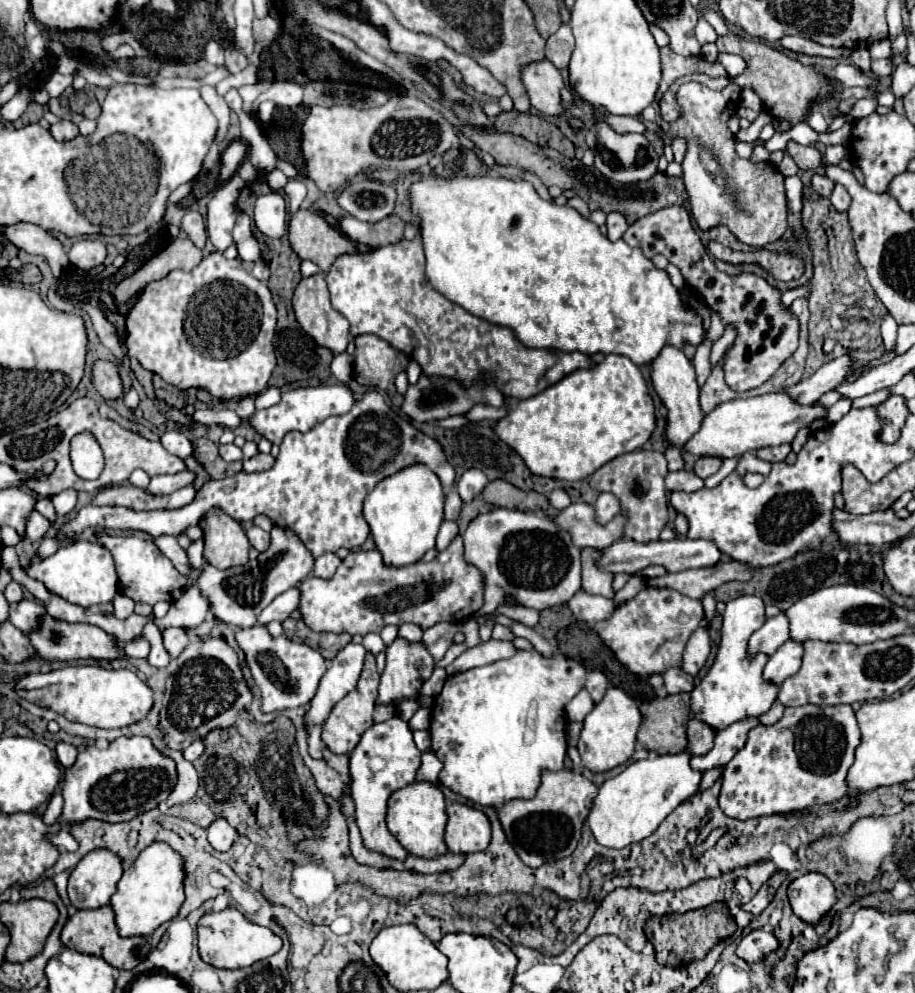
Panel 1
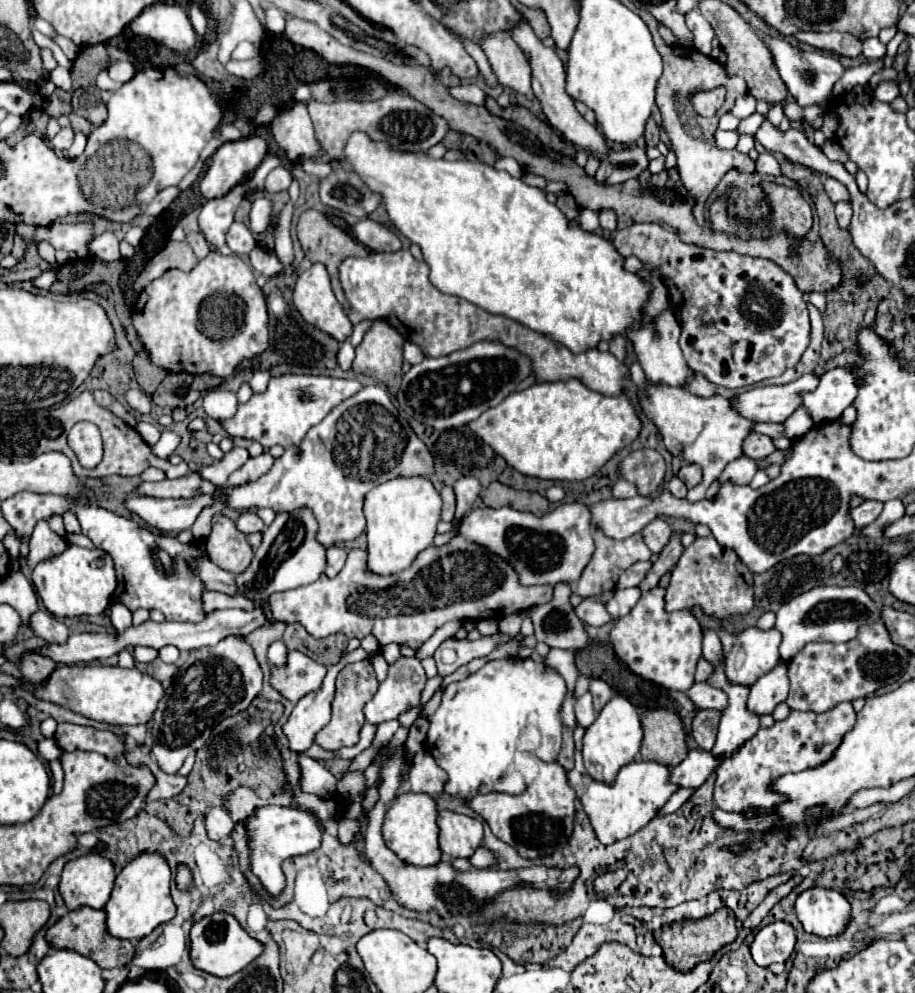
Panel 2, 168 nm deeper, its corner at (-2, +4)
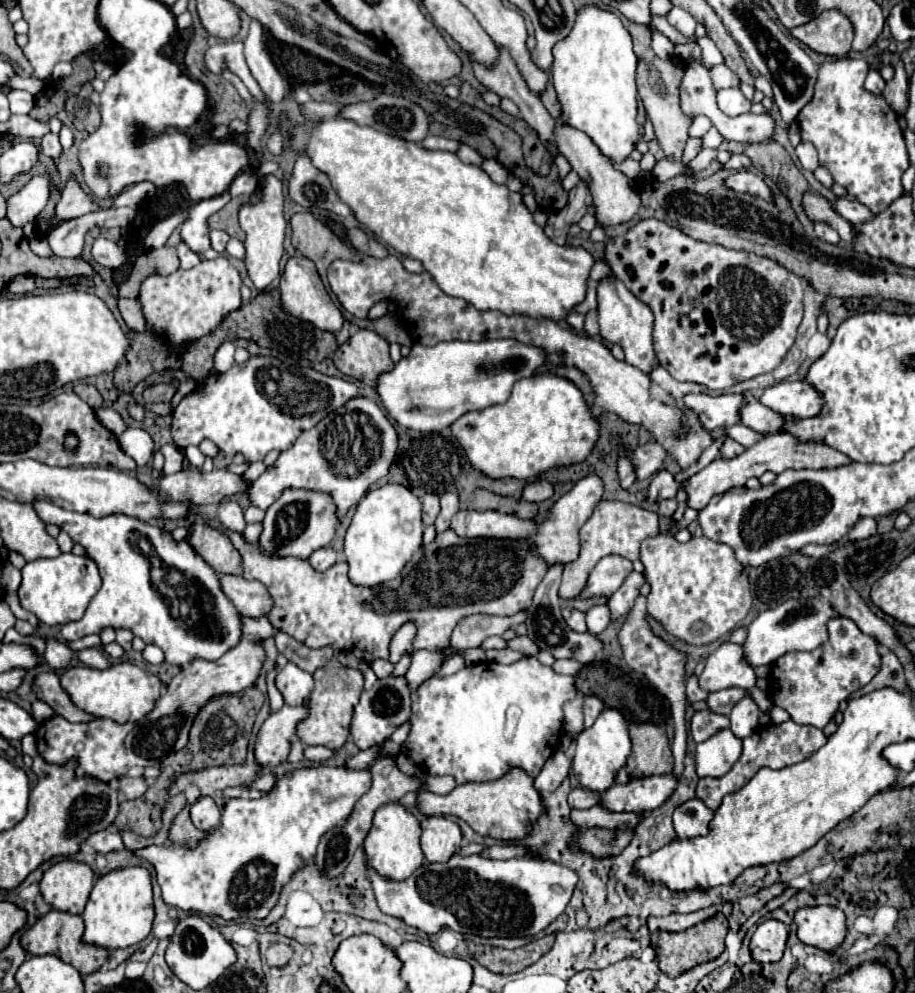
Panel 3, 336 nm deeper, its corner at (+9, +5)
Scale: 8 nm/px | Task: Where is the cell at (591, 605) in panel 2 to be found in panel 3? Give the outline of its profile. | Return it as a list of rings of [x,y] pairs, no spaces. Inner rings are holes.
[[[562,610],[562,618],[574,632],[586,632],[586,620],[584,614],[578,610]]]

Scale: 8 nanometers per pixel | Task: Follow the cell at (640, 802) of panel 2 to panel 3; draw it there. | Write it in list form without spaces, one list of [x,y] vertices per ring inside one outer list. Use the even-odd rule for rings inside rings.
[[[574,788],[568,796],[570,808],[592,808],[600,802],[600,794],[584,790],[584,788]]]

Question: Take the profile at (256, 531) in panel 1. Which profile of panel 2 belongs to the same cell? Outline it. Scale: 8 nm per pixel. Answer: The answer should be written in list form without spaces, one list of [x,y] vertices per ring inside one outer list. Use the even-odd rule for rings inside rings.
[[[243,511],[239,521],[237,521],[237,529],[245,535],[251,535],[251,533],[261,533],[265,529],[265,523],[253,513],[253,511]]]

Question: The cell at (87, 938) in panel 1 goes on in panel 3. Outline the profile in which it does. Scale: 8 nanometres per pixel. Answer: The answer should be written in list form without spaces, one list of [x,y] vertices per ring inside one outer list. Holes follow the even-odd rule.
[[[50,910],[46,916],[42,916],[34,926],[30,926],[22,938],[20,944],[26,952],[34,954],[34,956],[42,956],[42,954],[52,954],[58,956],[62,962],[80,968],[78,972],[82,976],[88,976],[92,972],[96,972],[98,968],[102,968],[102,964],[108,960],[108,952],[104,948],[98,946],[90,946],[90,944],[82,944],[82,934],[84,934],[84,922],[80,916],[76,914],[68,914],[68,912],[58,912],[58,910]]]

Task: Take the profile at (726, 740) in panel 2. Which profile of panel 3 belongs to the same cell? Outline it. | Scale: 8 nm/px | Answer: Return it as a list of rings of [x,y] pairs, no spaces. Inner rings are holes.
[[[730,728],[716,732],[696,746],[696,772],[700,778],[724,776],[740,758],[742,740]]]

